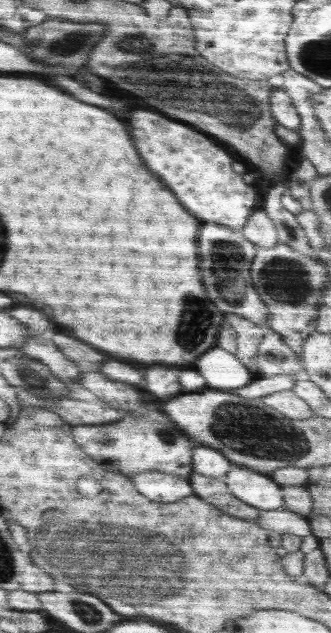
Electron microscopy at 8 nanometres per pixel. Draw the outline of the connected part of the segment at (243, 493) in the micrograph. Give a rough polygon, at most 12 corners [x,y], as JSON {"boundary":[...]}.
{"boundary":[[232,465],[233,496],[257,509],[284,507],[268,474]]}

